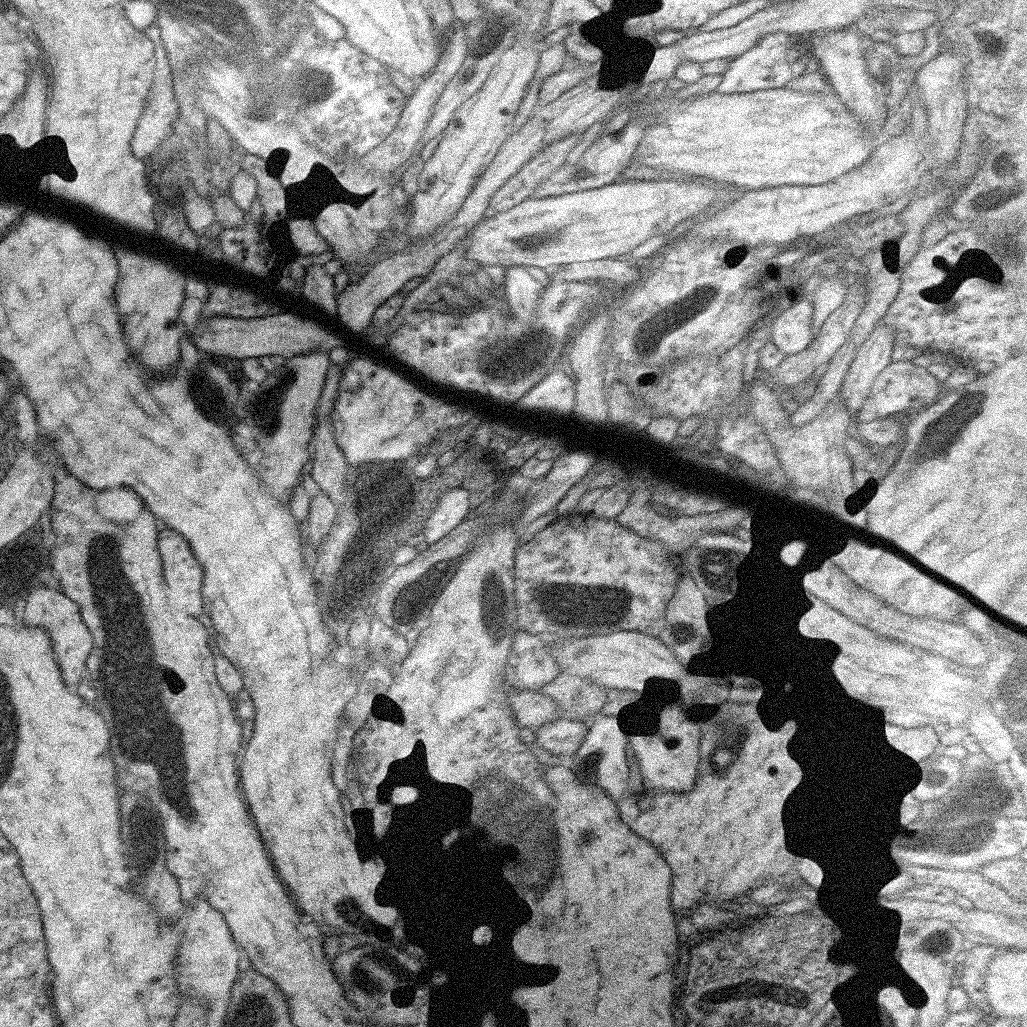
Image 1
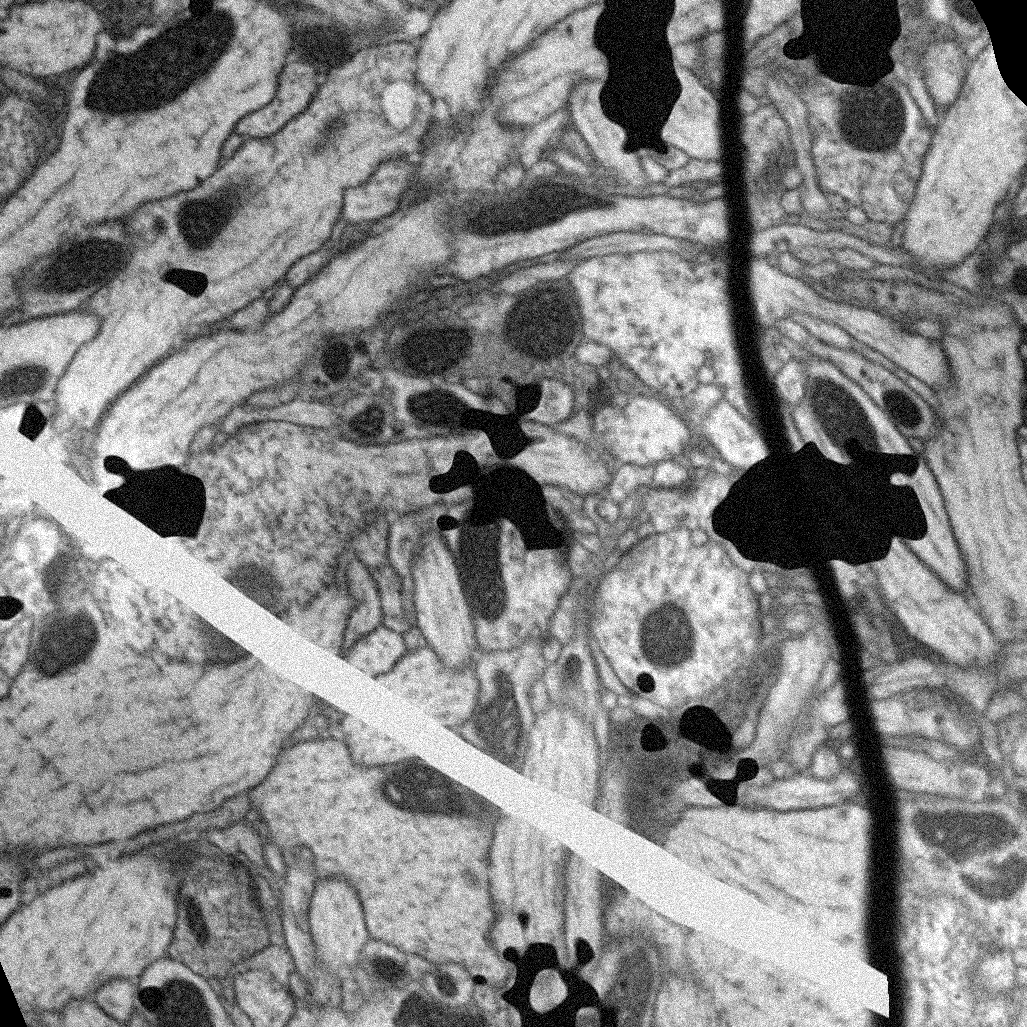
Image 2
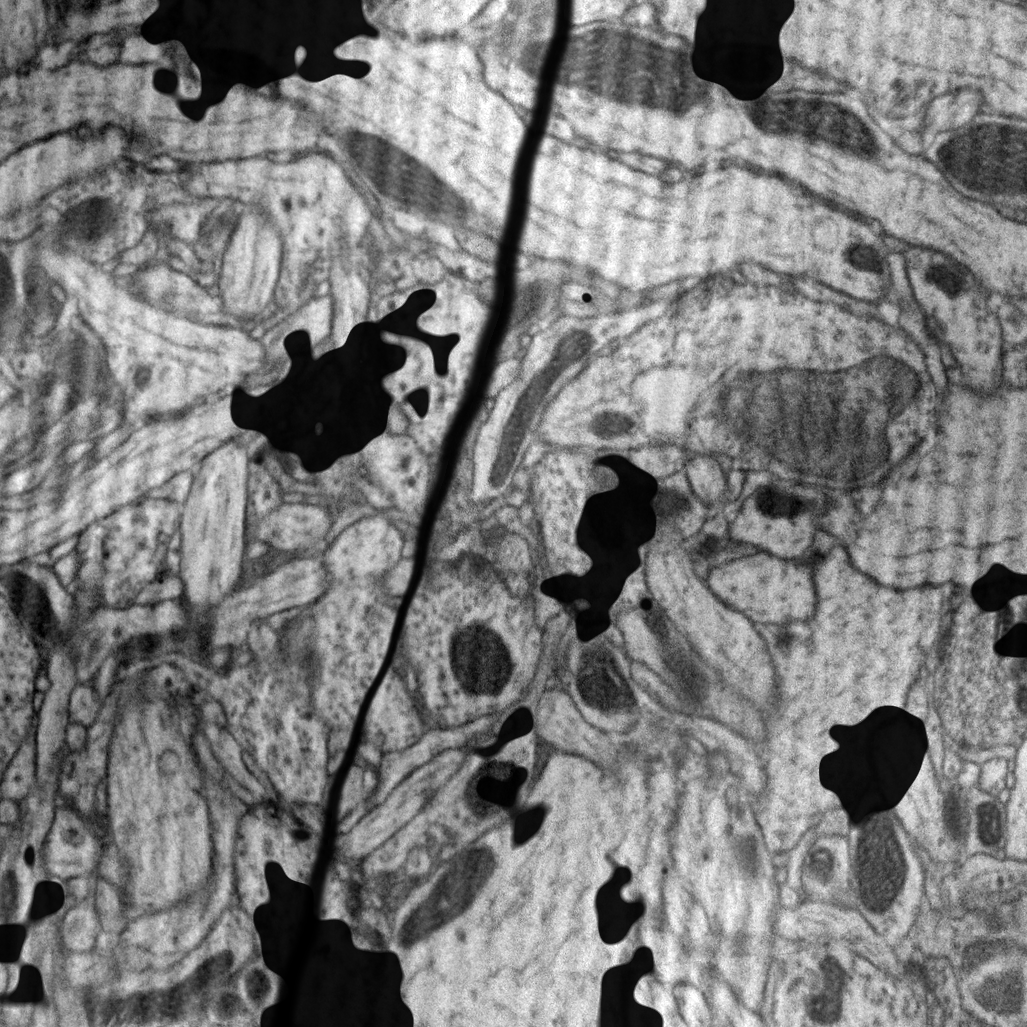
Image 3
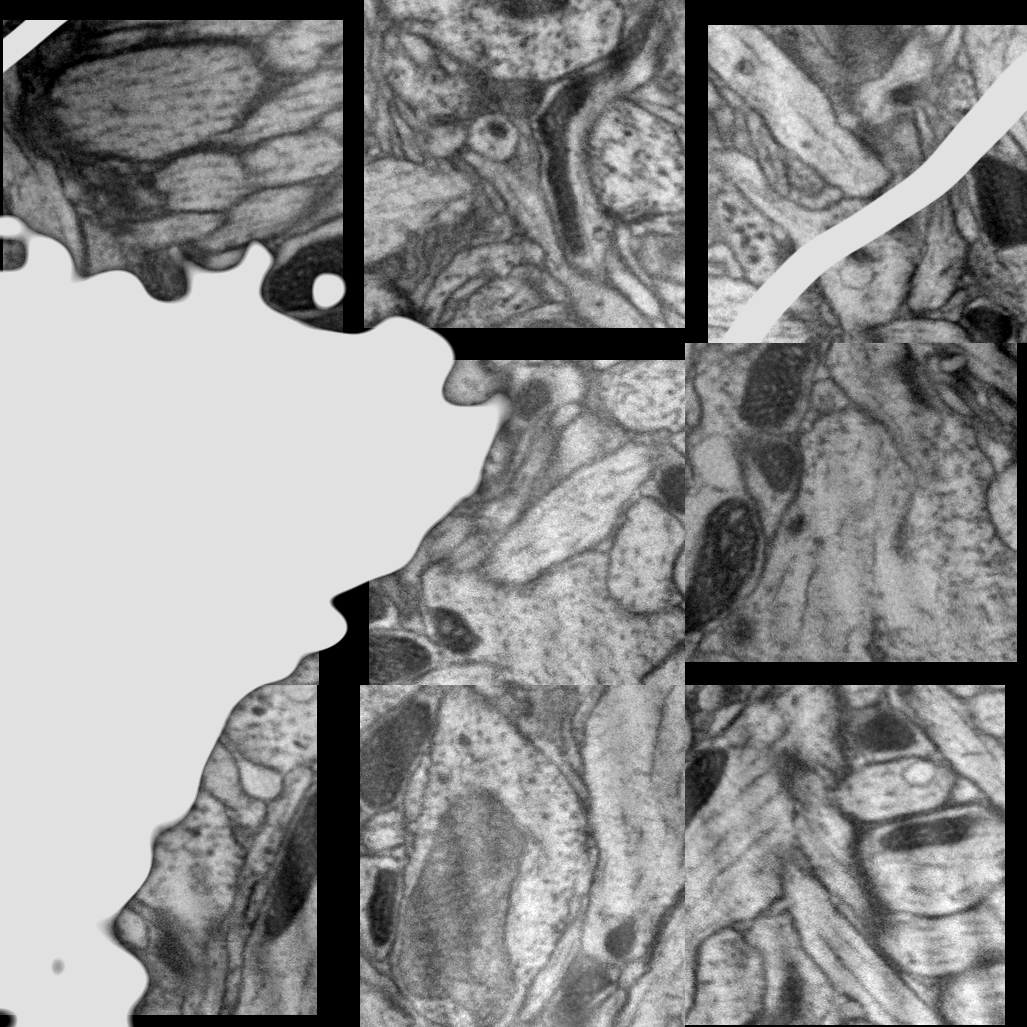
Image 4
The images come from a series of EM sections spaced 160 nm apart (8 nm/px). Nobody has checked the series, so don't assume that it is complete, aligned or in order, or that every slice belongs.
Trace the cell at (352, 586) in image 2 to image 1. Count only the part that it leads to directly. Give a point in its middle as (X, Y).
(562, 737)

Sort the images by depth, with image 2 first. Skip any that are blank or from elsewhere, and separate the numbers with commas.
2, 1, 3, 4

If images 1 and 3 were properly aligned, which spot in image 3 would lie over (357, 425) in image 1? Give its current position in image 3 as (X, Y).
(443, 315)

